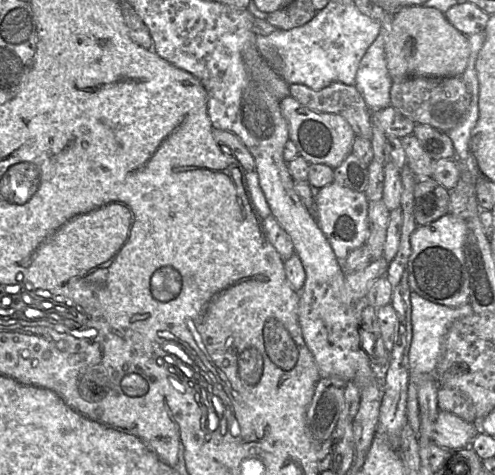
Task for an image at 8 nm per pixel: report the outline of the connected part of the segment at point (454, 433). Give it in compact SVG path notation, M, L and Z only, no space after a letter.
M439 410L433 424L431 442L451 451L463 449L471 445L479 432L476 422L467 422L450 412Z

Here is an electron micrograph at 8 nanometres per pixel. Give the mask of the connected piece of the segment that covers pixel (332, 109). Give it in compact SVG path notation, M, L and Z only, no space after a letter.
M335 82L321 90L313 90L303 84L289 85L290 95L303 106L318 113L331 113L342 116L351 126L356 136L371 140L372 132L372 112L367 107L361 93L356 85L347 85Z

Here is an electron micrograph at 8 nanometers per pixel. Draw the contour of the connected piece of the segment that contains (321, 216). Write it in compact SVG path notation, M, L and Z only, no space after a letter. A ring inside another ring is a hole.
M335 182L319 189L317 194L316 188L311 188L314 199L312 213L334 254L340 261L344 261L353 250L366 243L369 235L369 200L365 193L353 191Z

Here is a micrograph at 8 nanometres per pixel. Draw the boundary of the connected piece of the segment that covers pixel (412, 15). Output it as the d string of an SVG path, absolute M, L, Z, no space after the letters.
M409 6L395 11L392 30L385 43L386 65L392 82L414 76L461 76L467 67L469 55L467 36L450 24L445 14L438 9Z

